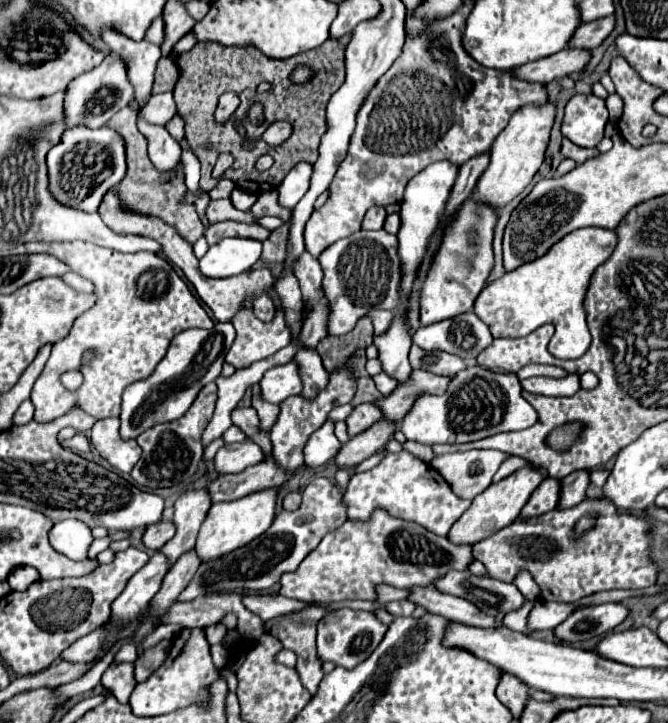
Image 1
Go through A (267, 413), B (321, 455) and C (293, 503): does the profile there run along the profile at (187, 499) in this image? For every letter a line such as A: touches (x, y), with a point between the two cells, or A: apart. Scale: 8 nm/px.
A: apart
B: apart
C: apart

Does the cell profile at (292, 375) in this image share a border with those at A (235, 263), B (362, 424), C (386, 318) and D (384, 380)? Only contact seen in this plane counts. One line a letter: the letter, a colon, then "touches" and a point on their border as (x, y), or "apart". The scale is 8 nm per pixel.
A: apart
B: apart
C: apart
D: apart

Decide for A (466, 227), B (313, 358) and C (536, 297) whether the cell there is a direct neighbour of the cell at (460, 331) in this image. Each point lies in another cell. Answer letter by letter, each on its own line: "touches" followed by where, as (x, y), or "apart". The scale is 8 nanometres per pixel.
A: touches (447, 318)
B: apart
C: touches (485, 323)

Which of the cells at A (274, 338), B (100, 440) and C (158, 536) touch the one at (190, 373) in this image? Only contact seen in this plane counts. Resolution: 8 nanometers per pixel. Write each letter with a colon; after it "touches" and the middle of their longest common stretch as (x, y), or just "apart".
A: touches (233, 340)
B: touches (120, 431)
C: apart

